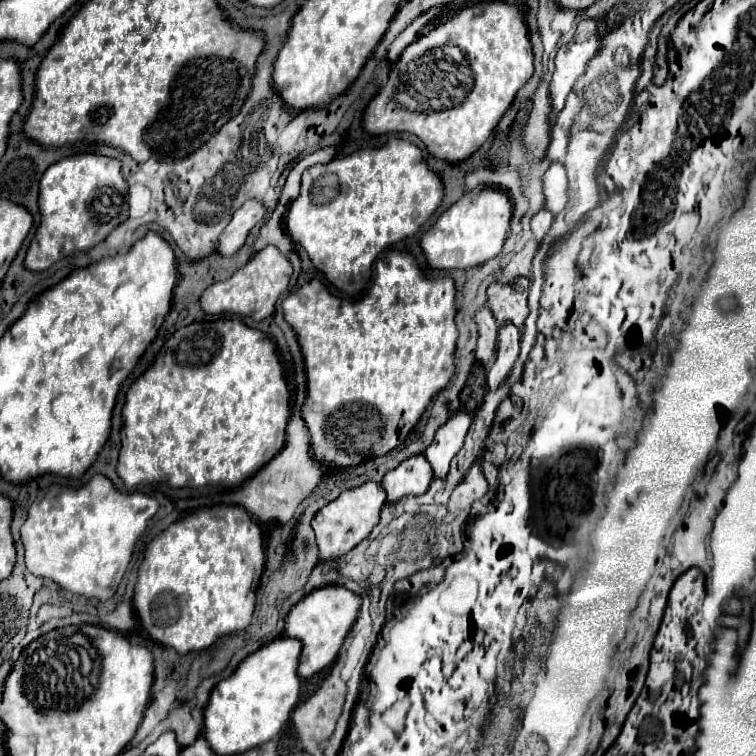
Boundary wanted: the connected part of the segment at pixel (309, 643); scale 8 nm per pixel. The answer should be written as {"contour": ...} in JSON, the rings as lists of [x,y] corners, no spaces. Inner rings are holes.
{"contour":[[[321,586],[311,594],[307,594],[297,606],[293,606],[293,610],[287,616],[285,636],[291,636],[303,642],[301,664],[297,670],[301,678],[309,678],[337,660],[337,654],[345,642],[345,636],[351,632],[353,624],[359,618],[361,602],[363,602],[361,594],[355,594],[345,586]]]}

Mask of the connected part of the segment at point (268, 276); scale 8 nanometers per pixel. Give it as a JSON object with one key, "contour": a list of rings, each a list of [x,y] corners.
{"contour":[[[265,246],[259,250],[243,268],[239,268],[231,278],[225,282],[213,284],[203,292],[201,306],[207,314],[223,314],[223,312],[233,312],[241,316],[249,316],[255,322],[261,322],[269,318],[275,312],[275,304],[279,296],[287,290],[289,278],[293,274],[291,262],[277,250],[277,246]]]}

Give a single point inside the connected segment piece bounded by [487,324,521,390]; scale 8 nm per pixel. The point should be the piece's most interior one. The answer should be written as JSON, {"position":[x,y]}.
{"position":[508,342]}

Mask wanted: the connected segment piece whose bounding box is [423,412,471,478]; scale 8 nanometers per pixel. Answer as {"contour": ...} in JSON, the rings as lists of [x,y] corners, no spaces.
{"contour":[[[467,412],[455,414],[453,418],[449,418],[447,424],[443,424],[437,430],[433,444],[423,452],[433,468],[435,478],[447,476],[451,460],[457,456],[457,452],[463,446],[463,438],[467,434],[469,424],[471,424],[471,416]]]}

